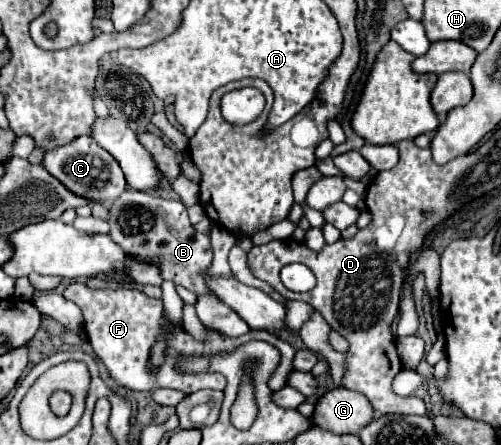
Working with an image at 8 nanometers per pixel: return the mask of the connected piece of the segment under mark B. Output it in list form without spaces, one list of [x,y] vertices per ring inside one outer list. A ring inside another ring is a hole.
[[[125,190],[115,202],[109,206],[107,218],[111,230],[111,238],[129,254],[141,258],[157,258],[157,268],[163,280],[171,280],[181,284],[197,294],[205,292],[205,284],[201,282],[201,272],[211,266],[213,248],[209,244],[209,236],[201,234],[193,228],[187,216],[187,208],[175,200],[163,200],[159,196],[151,196],[137,190]],[[143,228],[151,228],[143,232]]]

